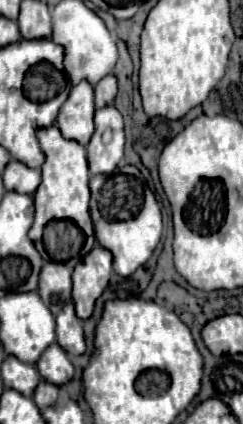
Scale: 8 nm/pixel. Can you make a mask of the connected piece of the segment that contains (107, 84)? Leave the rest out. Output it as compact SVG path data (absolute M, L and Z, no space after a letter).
M109 74L95 86L95 106L103 108L103 106L113 104L115 96L117 96L117 78Z

